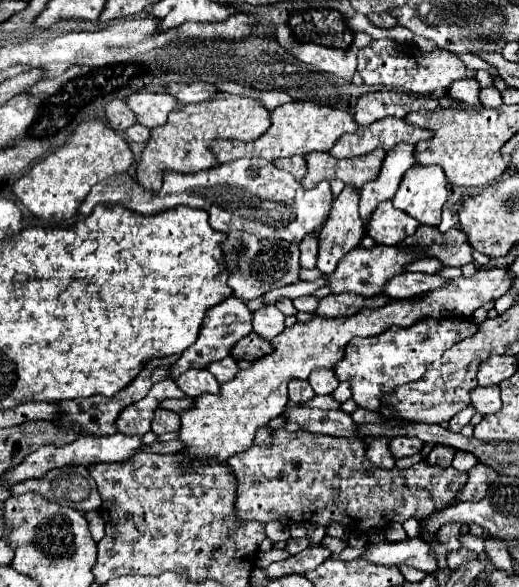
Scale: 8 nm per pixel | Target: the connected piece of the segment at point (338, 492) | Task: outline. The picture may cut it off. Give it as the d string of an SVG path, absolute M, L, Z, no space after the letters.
M269 427L259 429L255 443L247 451L227 459L229 467L235 471L239 481L237 501L235 501L237 517L241 521L259 521L259 523L281 521L285 527L303 521L321 527L327 527L329 523L339 523L349 533L367 533L382 528L386 523L389 524L389 521L403 523L409 517L421 521L423 517L431 515L439 507L445 507L449 501L453 501L457 491L467 481L467 473L455 471L453 467L447 469L431 467L429 463L417 463L409 469L397 469L397 467L379 469L365 457L366 448L367 445L359 439L353 441L353 439L315 435L309 431L285 431L285 429L269 429Z

